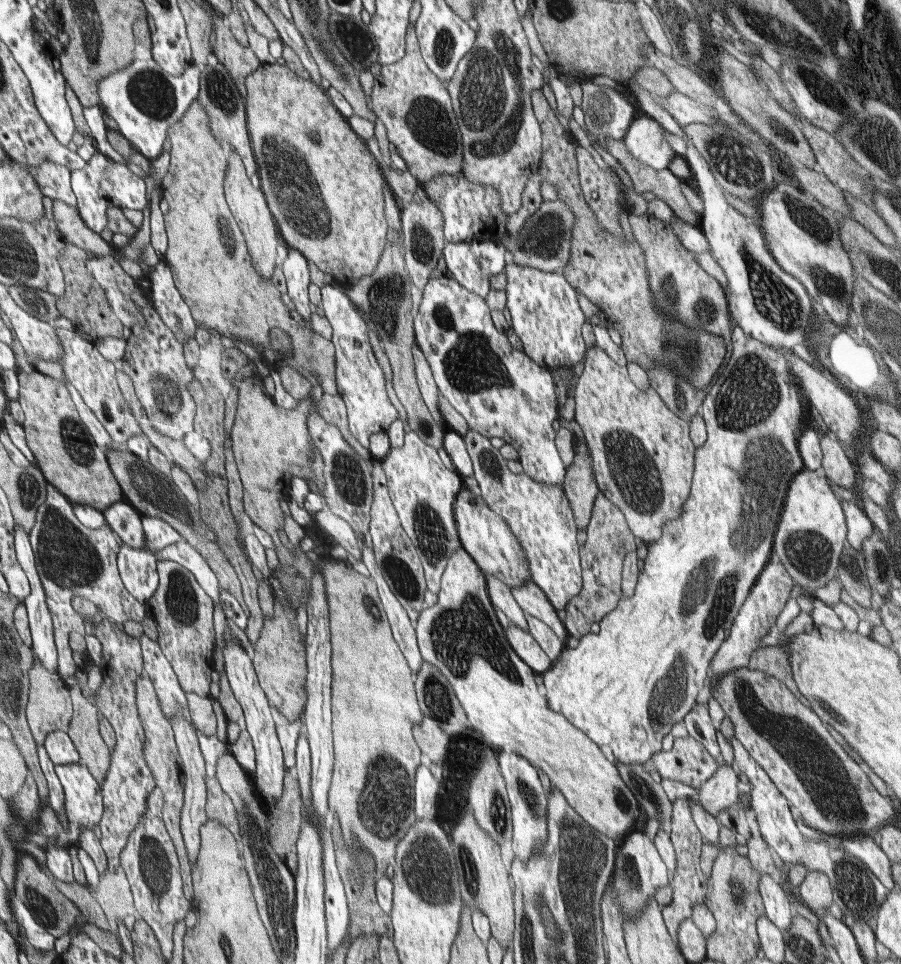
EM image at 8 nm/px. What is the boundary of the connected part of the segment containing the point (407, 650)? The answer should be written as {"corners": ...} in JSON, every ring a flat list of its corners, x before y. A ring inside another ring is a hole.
{"corners":[[368,535,364,536,362,562,367,566,378,588,387,619,390,620,390,626,392,626,393,637,400,650,404,652,406,660,408,660,407,663,410,664,409,667,412,669,412,674,416,674,416,670,422,664,422,658,420,658,420,652,418,652,415,626,407,616,406,610,395,597,395,594,390,590,380,568,378,568,374,548]]}

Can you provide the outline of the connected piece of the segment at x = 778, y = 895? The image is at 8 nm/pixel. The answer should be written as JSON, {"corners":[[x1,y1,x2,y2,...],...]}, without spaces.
{"corners":[[760,873,758,880,759,895,762,896,766,916,781,931,788,929,796,912,782,886,774,880,775,876]]}

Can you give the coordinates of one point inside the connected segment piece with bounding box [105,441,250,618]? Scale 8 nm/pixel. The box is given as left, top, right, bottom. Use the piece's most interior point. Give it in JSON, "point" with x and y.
{"point":[150,493]}

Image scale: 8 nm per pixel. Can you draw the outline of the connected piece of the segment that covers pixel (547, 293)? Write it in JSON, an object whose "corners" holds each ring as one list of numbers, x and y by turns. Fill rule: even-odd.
{"corners":[[507,263,506,307,510,311,511,329,524,345,524,352,541,368,570,368,584,357,582,326,584,312,578,306,572,286,562,272,544,272,527,265]]}

